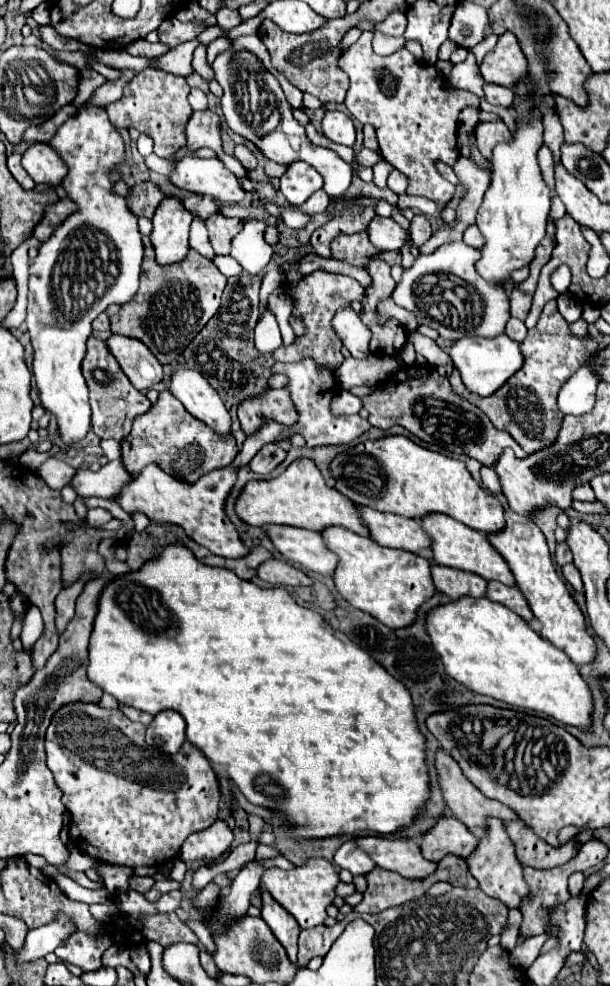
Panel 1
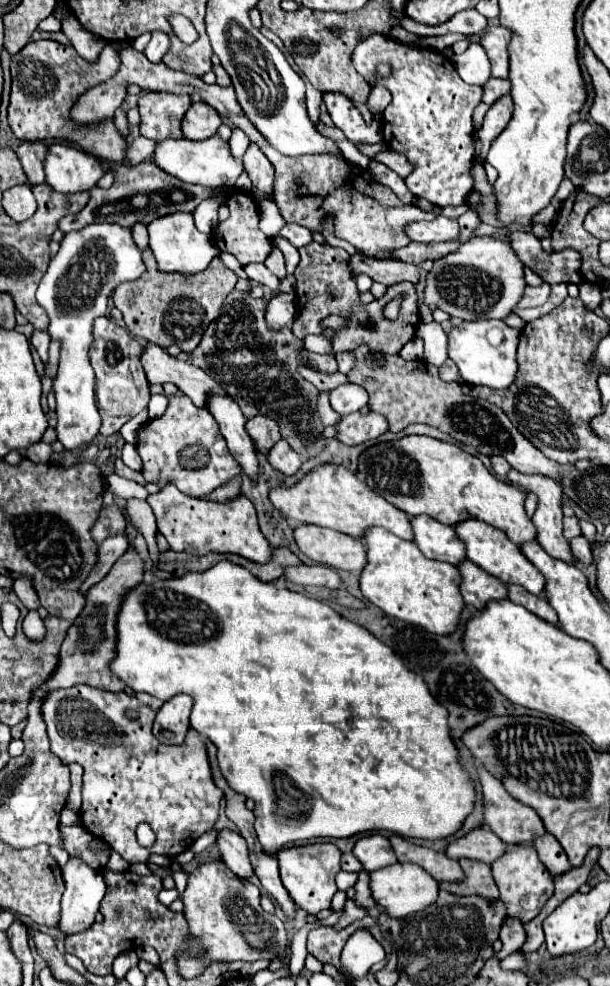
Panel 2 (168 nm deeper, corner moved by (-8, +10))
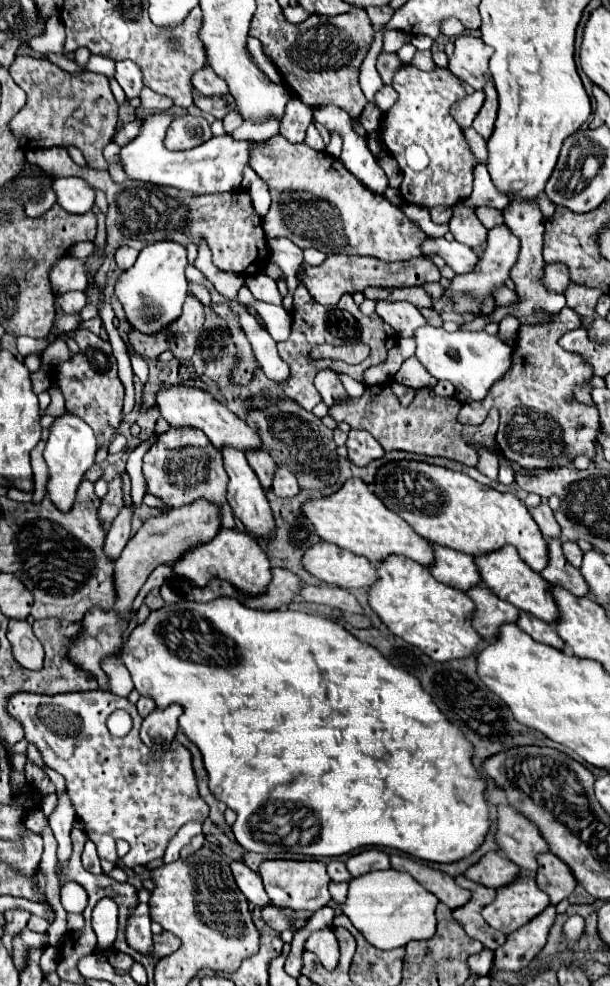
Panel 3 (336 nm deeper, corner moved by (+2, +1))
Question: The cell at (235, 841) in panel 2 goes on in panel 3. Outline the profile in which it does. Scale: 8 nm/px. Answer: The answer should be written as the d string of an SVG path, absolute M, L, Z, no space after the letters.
M232 861L230 863L230 869L232 869L232 875L234 875L234 881L238 885L238 889L244 893L244 897L258 905L258 907L264 907L264 905L270 905L270 899L264 891L264 885L262 885L262 879L256 871L252 871L246 863L242 861Z

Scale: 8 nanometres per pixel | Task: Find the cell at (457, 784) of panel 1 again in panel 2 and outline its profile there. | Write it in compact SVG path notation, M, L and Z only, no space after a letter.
M478 770L480 772L480 780L482 780L482 788L484 788L484 824L506 844L532 844L534 838L542 836L544 824L540 820L540 816L536 814L536 810L532 810L530 806L518 802L516 798L512 798L502 782L492 776L488 770Z

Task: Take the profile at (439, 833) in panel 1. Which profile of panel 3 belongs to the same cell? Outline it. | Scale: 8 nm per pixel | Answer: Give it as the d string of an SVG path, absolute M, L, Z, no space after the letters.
M490 851L478 863L470 865L464 871L464 877L474 883L496 889L498 885L508 885L520 873L522 871L518 869L518 865L514 865L506 855L502 855L500 851Z

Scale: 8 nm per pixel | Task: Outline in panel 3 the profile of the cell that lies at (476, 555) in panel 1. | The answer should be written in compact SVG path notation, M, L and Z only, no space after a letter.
M504 545L500 547L498 551L490 551L490 553L482 553L478 557L474 557L476 561L476 567L480 571L480 577L482 577L482 583L492 591L496 593L502 601L508 601L512 605L516 605L518 609L522 611L528 611L530 615L542 619L542 621L548 621L548 623L554 623L556 617L558 617L558 609L554 605L554 599L552 599L552 593L550 593L550 583L544 581L538 573L534 573L520 557L518 557L518 551L512 547L512 545Z

